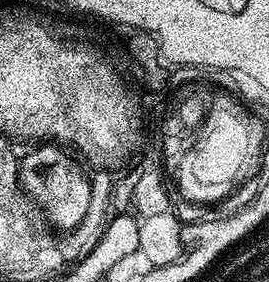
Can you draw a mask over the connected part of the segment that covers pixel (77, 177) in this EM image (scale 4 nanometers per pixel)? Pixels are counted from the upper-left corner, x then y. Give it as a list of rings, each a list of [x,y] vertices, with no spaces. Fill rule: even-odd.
[[[43,144],[24,156],[18,163],[18,182],[22,193],[32,202],[32,205],[45,214],[55,226],[54,229],[68,232],[77,227],[87,214],[90,207],[90,175],[81,168],[82,163],[61,153],[62,149],[55,144]],[[81,165],[81,166],[80,166]],[[36,205],[36,206],[35,206]]]

